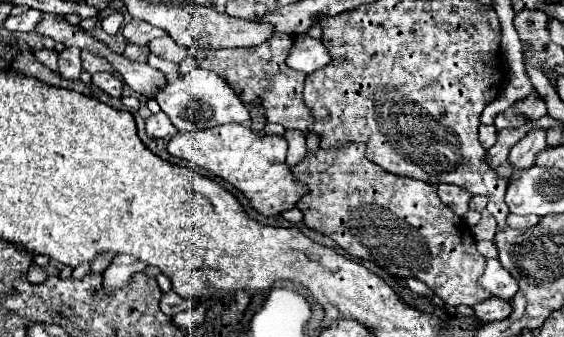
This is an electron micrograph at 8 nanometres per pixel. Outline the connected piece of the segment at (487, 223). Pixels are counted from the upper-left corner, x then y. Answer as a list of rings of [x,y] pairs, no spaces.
[[[483,210],[479,224],[473,228],[473,236],[475,240],[493,240],[495,228],[497,228],[497,222],[493,220],[493,216],[487,210]]]

